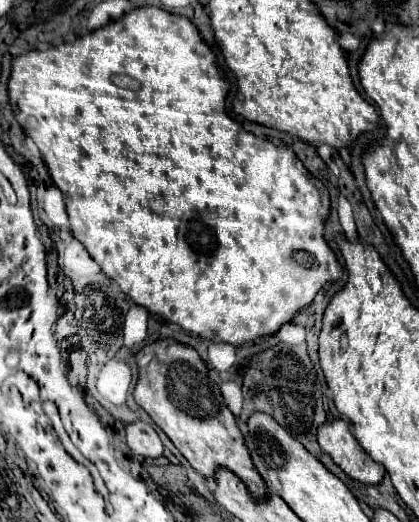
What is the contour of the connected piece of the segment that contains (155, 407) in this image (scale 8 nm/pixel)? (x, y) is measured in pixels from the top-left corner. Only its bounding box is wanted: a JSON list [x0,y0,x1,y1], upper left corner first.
[136,339,264,497]

